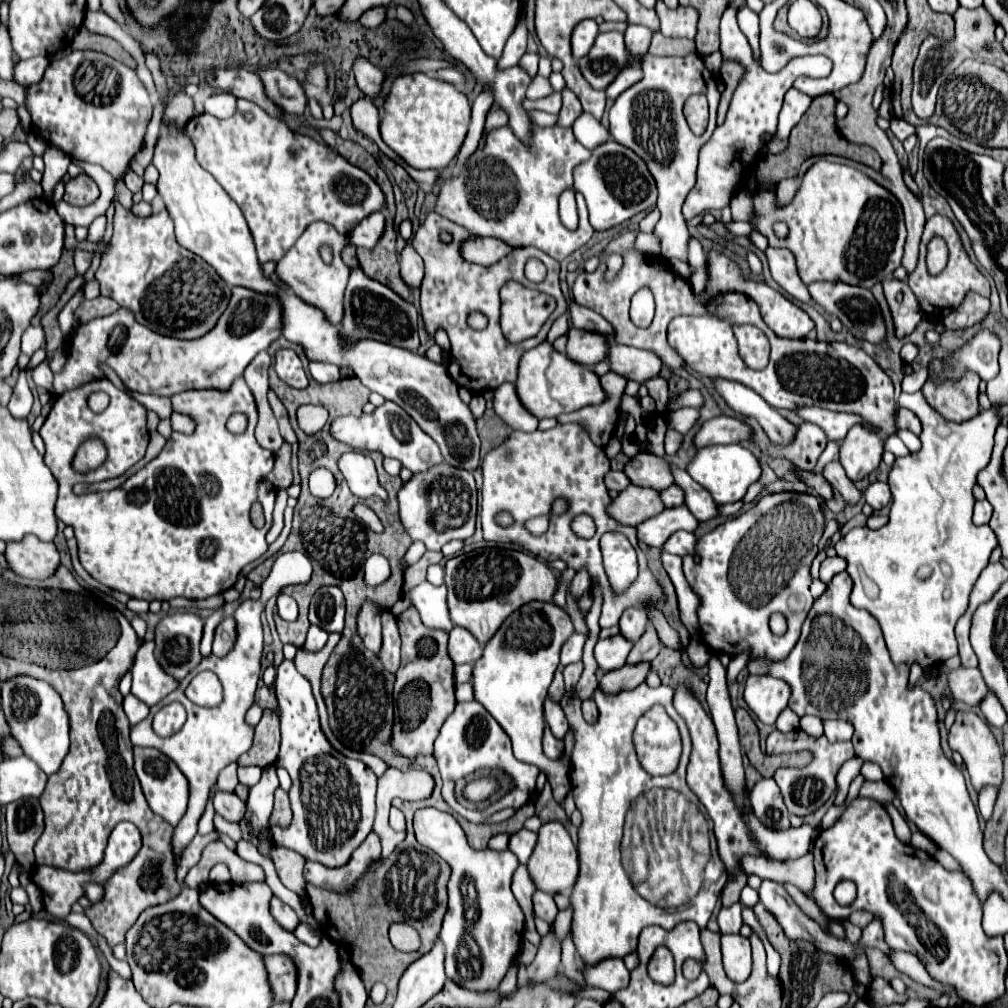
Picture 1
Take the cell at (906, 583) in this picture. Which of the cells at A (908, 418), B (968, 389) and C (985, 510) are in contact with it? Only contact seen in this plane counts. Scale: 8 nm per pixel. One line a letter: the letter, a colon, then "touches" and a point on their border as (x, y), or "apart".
A: touches (915, 415)
B: touches (942, 415)
C: touches (972, 517)

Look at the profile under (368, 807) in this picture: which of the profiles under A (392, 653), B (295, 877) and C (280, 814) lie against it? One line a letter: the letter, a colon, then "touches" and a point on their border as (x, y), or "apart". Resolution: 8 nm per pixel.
A: apart
B: touches (291, 849)
C: touches (291, 814)

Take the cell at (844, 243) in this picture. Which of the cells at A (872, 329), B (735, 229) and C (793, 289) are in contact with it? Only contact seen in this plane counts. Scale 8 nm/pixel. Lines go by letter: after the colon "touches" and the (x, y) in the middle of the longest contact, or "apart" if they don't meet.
A: touches (840, 281)
B: touches (752, 225)
C: touches (795, 261)

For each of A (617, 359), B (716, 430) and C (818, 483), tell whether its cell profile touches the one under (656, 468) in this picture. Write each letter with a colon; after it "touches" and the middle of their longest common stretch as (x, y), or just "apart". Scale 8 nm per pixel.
A: apart
B: apart
C: apart

